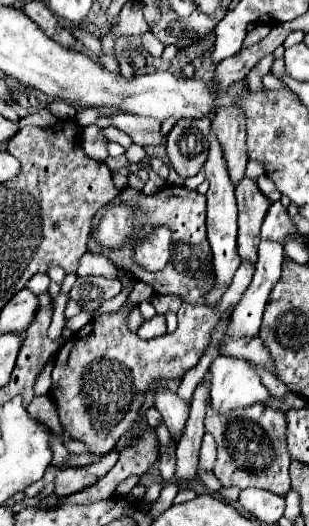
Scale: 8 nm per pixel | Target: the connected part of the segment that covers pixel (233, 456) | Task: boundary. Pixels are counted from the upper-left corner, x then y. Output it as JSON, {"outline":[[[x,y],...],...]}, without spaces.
{"outline":[[[262,403],[250,409],[236,411],[240,417],[218,417],[214,409],[208,407],[206,431],[214,435],[218,447],[218,465],[214,465],[214,475],[224,487],[258,487],[284,497],[290,491],[290,455],[286,449],[286,429],[284,411],[266,409]]]}

